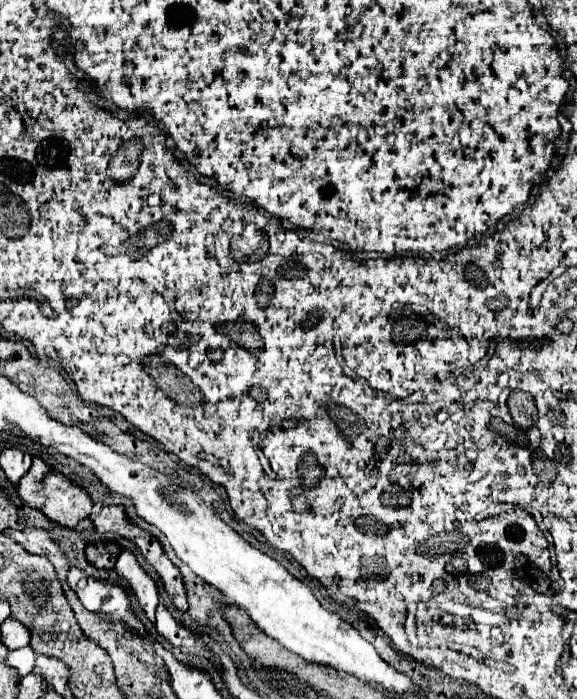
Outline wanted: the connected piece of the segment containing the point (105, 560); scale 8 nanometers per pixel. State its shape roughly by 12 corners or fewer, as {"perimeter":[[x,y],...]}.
{"perimeter":[[88,543],[86,557],[96,567],[112,569],[118,553],[112,543]]}

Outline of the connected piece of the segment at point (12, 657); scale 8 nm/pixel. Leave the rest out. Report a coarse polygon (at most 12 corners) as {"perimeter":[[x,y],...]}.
{"perimeter":[[32,647],[8,653],[8,663],[22,677],[34,669]]}

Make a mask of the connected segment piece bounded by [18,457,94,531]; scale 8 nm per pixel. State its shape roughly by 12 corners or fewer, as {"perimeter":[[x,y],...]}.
{"perimeter":[[42,457],[22,477],[26,505],[76,531],[92,531],[84,487]]}

